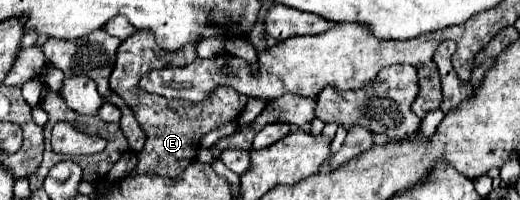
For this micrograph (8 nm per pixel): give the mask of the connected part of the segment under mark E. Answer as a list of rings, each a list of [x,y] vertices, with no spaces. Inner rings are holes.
[[[139,29],[133,33],[133,37],[125,39],[119,49],[117,49],[117,63],[115,69],[111,73],[111,91],[121,95],[123,101],[131,107],[135,119],[139,121],[141,129],[147,135],[145,147],[139,153],[139,163],[137,163],[137,173],[149,173],[149,175],[161,175],[161,177],[177,177],[181,175],[181,171],[195,161],[195,151],[199,149],[199,139],[209,133],[211,129],[215,129],[221,123],[231,121],[233,117],[237,117],[245,103],[247,97],[243,93],[237,93],[233,87],[225,87],[219,85],[213,89],[213,93],[199,103],[191,103],[191,101],[181,101],[181,99],[165,99],[161,95],[153,95],[147,93],[139,87],[139,79],[141,75],[147,75],[151,69],[161,69],[161,67],[181,67],[191,63],[193,59],[197,59],[197,43],[189,43],[181,49],[177,49],[175,53],[165,53],[165,49],[161,49],[155,41],[153,41],[153,33],[149,33],[149,29]]]

